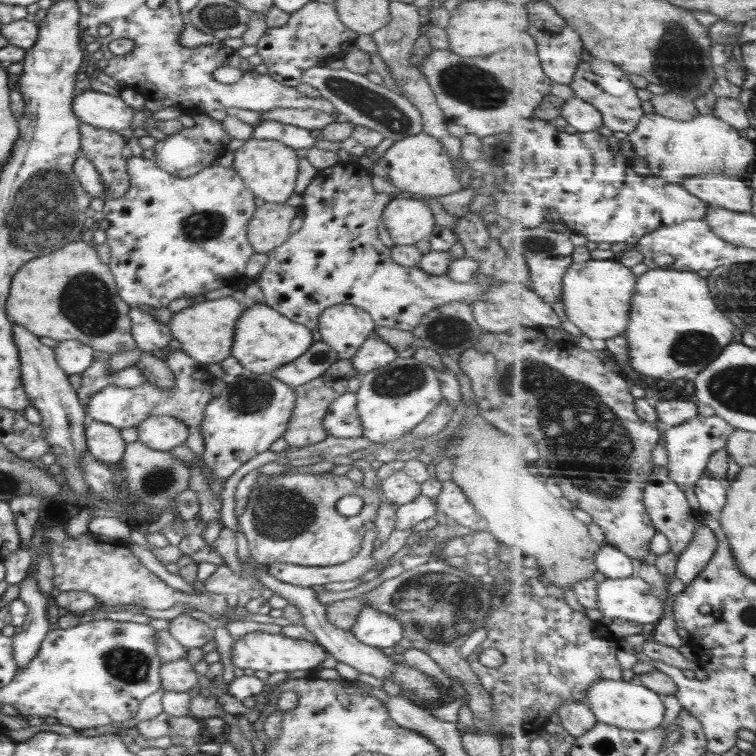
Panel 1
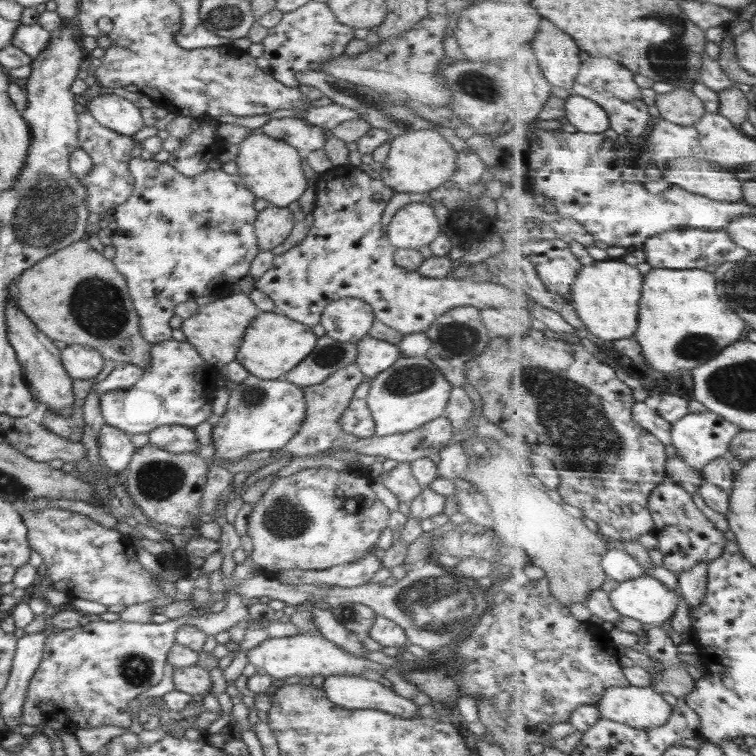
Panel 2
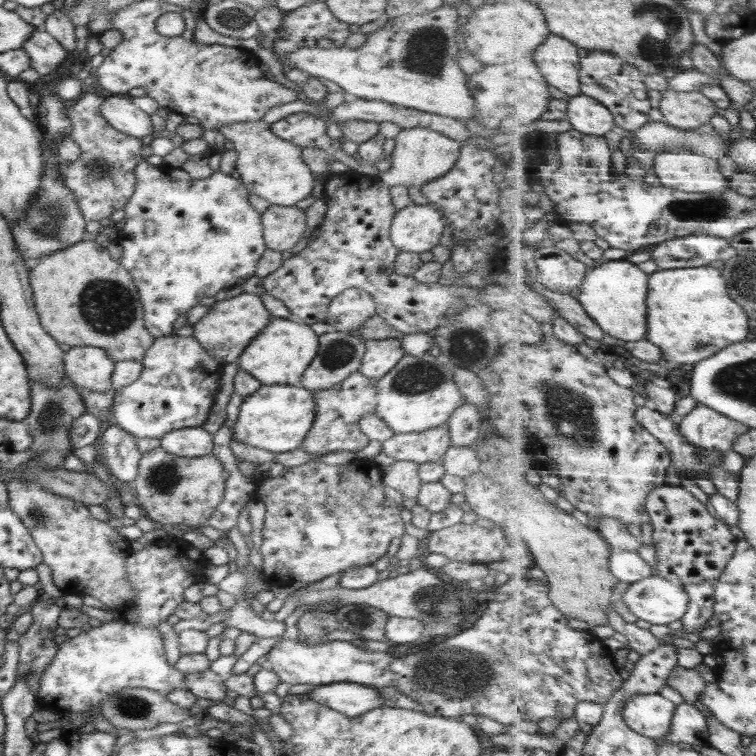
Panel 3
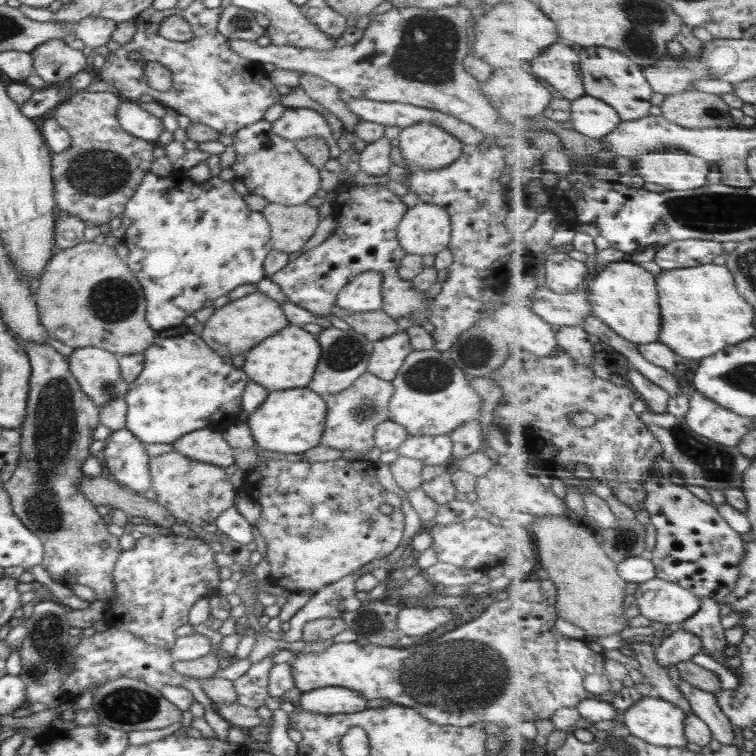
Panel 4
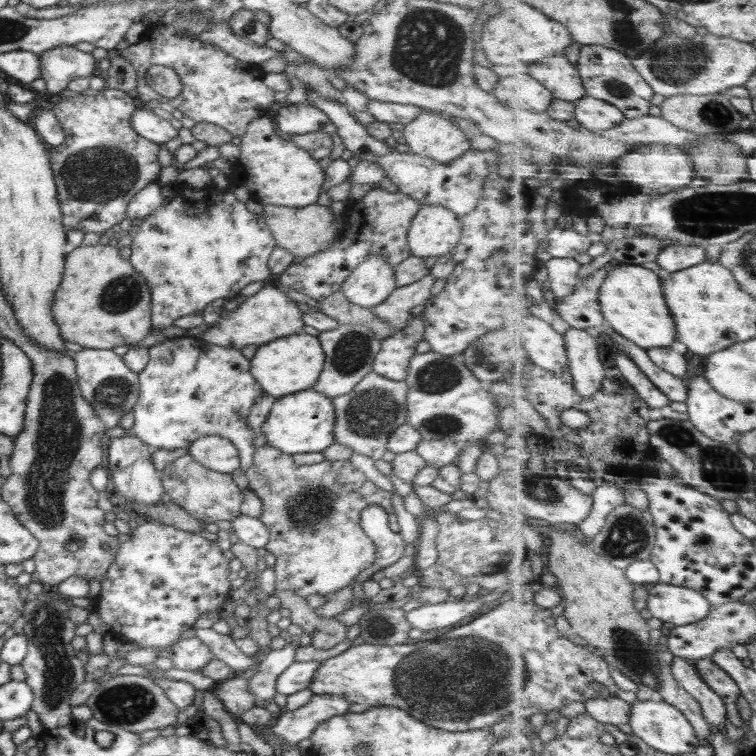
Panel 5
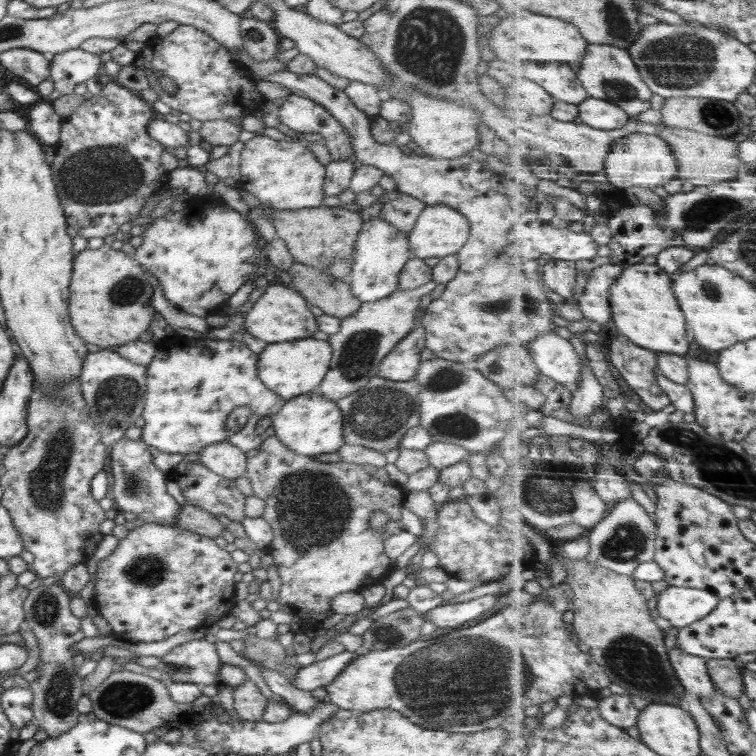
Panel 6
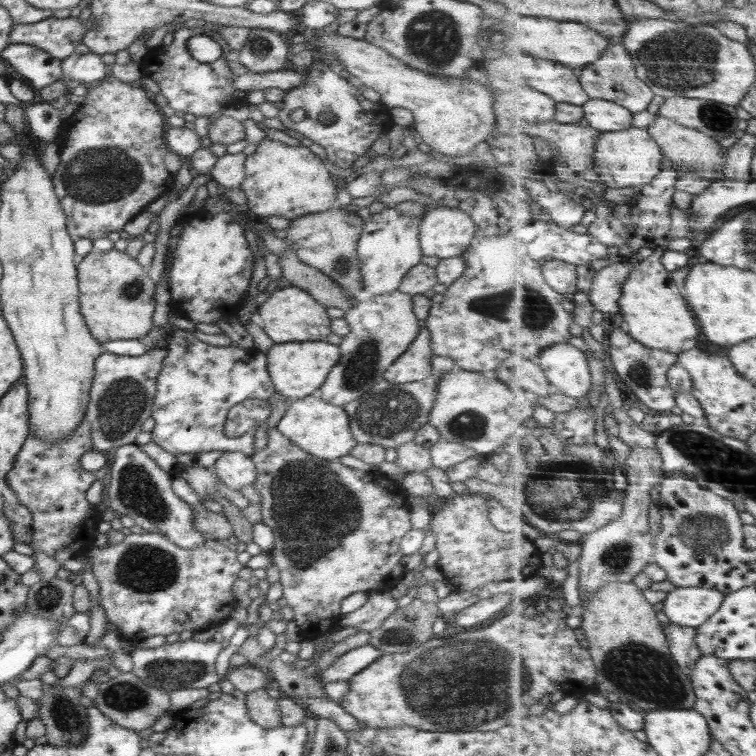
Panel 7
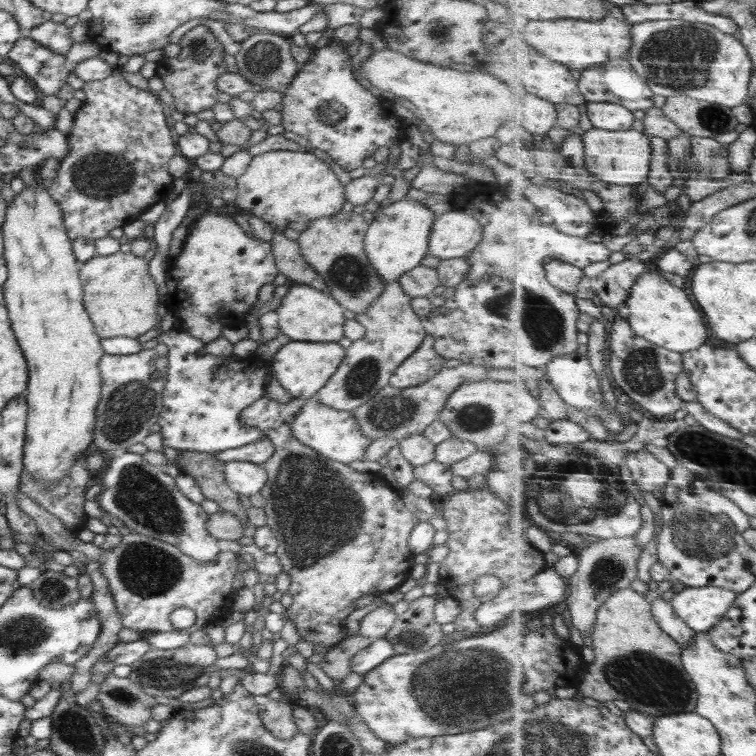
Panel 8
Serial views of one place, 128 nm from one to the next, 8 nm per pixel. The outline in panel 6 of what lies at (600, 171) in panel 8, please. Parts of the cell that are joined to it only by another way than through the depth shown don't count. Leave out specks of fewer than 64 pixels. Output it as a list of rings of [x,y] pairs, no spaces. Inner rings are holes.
[[[632,133],[618,139],[606,159],[606,173],[610,183],[621,192],[632,186],[653,187],[662,189],[670,180],[680,177],[680,166],[674,150],[666,139],[660,135]]]

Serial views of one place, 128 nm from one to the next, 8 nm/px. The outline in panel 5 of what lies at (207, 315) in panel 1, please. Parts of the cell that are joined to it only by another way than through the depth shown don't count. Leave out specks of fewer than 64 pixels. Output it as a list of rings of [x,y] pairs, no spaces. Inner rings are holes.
[[[277,285],[266,286],[257,294],[248,297],[234,311],[224,312],[216,324],[212,324],[208,329],[203,328],[197,333],[209,344],[242,350],[248,345],[266,345],[278,338],[303,332],[302,328],[305,324],[302,312],[296,301],[288,297],[282,288]]]

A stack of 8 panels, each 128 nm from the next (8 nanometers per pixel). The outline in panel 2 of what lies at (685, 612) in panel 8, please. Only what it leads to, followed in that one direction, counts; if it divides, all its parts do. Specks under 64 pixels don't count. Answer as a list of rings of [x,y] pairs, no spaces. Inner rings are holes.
[[[651,574],[622,582],[610,592],[612,604],[620,613],[652,626],[672,620],[682,596]]]

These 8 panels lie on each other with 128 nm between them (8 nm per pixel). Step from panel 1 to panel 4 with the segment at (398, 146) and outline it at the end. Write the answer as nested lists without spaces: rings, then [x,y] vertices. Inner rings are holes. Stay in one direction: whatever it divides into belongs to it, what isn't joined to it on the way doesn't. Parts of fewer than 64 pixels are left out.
[[[418,123],[403,128],[399,148],[404,160],[422,169],[448,167],[465,145],[454,135],[432,123]]]

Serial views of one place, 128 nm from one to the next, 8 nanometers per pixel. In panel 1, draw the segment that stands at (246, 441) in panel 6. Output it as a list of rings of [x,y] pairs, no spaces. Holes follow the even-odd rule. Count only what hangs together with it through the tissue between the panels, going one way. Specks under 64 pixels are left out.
[[[169,346],[161,349],[164,361],[171,374],[174,374],[172,387],[158,387],[154,383],[146,383],[134,388],[122,388],[119,386],[106,386],[98,390],[86,406],[86,414],[90,420],[109,424],[117,429],[136,428],[150,416],[172,416],[187,427],[199,427],[204,418],[204,408],[212,400],[211,387],[214,376],[208,371],[208,365],[202,364],[191,358],[181,349],[170,350]]]

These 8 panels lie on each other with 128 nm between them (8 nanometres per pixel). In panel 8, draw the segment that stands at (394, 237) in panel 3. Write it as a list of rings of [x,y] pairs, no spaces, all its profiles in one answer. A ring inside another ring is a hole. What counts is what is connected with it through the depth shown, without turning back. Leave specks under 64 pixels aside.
[[[452,209],[438,215],[432,225],[429,255],[441,260],[466,258],[482,238],[483,228],[478,220]]]

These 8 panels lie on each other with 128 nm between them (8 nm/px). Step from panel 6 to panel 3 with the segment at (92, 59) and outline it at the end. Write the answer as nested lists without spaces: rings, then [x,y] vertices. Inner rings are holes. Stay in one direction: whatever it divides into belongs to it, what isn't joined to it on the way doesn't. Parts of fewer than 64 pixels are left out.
[[[34,30],[30,38],[24,40],[22,49],[30,57],[30,68],[42,76],[56,72],[68,60],[66,48],[46,31]]]

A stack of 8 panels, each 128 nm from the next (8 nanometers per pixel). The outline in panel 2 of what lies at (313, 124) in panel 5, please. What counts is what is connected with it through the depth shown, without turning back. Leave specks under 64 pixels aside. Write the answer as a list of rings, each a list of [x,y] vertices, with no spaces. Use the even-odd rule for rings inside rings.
[[[298,117],[270,119],[260,130],[272,138],[290,143],[303,153],[322,149],[327,140],[320,127]]]

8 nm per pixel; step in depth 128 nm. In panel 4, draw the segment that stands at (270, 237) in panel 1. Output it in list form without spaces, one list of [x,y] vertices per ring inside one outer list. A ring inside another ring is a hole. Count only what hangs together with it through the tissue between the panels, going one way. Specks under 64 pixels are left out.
[[[275,203],[267,204],[263,207],[261,214],[270,225],[271,231],[271,248],[280,252],[294,256],[304,252],[306,243],[316,232],[318,224],[321,222],[318,211],[321,208],[302,204],[295,206],[276,205]]]

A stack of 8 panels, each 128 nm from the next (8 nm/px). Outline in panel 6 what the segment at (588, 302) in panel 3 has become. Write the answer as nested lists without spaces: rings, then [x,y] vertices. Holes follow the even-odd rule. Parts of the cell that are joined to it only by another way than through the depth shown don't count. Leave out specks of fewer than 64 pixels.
[[[635,264],[626,268],[617,284],[613,286],[613,321],[618,330],[639,346],[658,353],[688,355],[693,352],[693,342],[688,319],[677,292],[674,290],[675,276],[666,273],[659,264]]]

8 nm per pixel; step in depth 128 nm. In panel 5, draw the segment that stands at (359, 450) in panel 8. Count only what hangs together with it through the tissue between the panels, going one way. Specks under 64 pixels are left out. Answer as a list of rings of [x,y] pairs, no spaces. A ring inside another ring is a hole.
[[[310,388],[276,399],[260,432],[264,433],[266,443],[291,455],[302,452],[323,452],[330,444],[335,443],[334,424],[336,424],[336,415],[332,399]]]

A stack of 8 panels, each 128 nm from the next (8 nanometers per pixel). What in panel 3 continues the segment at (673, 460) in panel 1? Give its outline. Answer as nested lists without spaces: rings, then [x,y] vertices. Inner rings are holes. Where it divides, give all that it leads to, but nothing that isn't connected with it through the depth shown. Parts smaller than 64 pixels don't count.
[[[698,403],[696,408],[683,419],[680,419],[682,433],[690,443],[704,449],[716,449],[728,452],[734,448],[735,442],[753,428],[722,411],[704,403]]]

